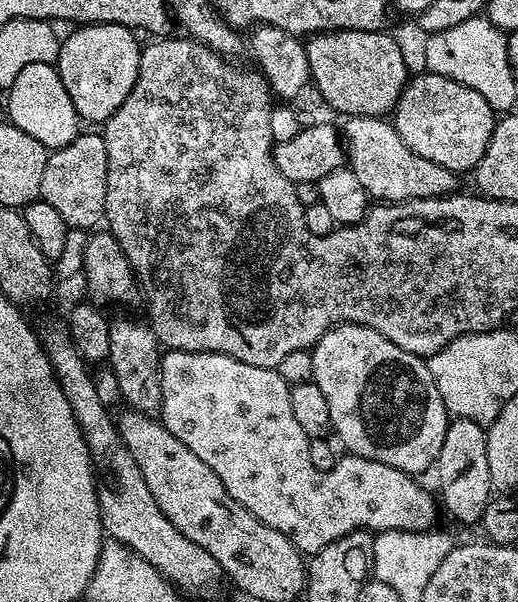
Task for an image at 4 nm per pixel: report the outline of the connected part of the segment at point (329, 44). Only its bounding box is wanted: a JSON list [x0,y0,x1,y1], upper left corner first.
[305,30,409,117]

